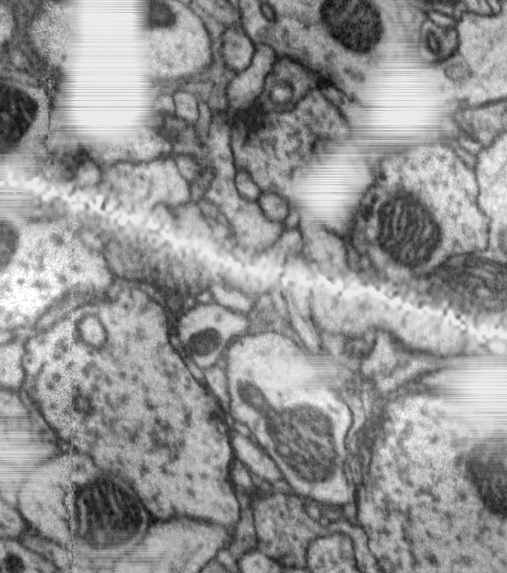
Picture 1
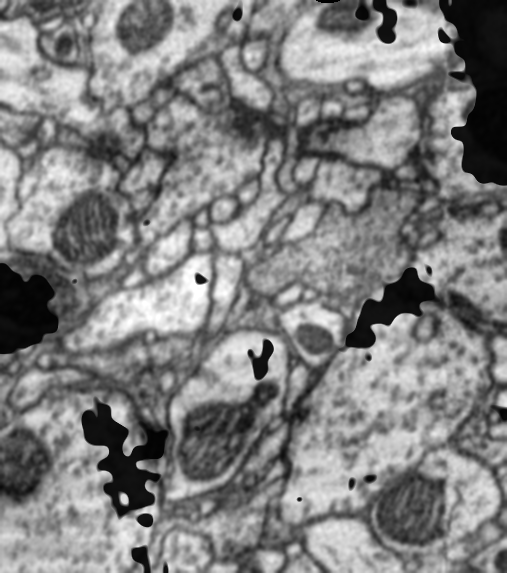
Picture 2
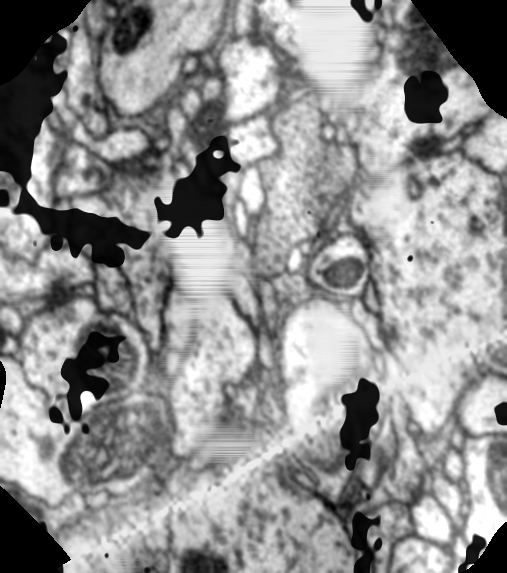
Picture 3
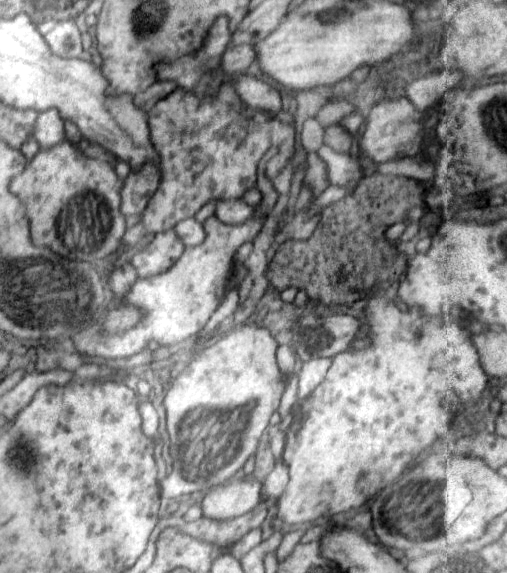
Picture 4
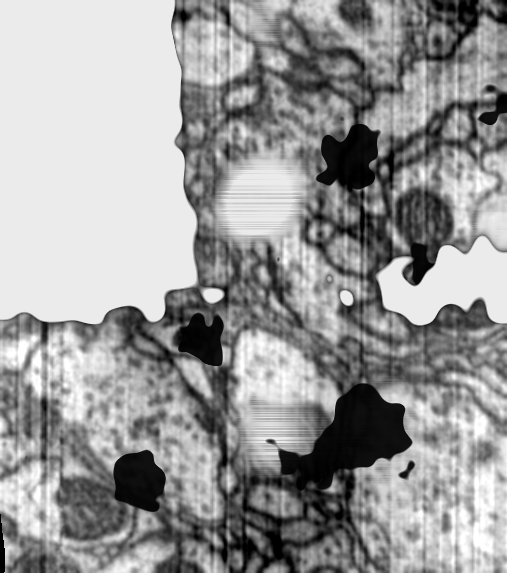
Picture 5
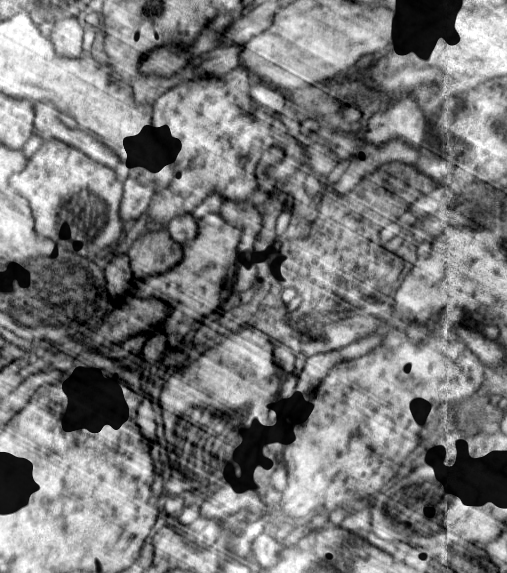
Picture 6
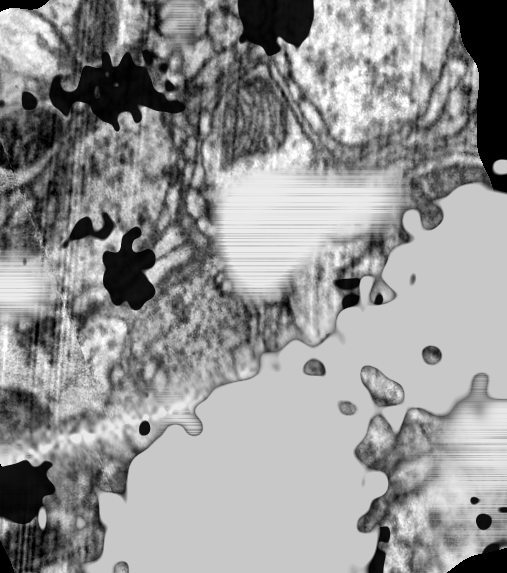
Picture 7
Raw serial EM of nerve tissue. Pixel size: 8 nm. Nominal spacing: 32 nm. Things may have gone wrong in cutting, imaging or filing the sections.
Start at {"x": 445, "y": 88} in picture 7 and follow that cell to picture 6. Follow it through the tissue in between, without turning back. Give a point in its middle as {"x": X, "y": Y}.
{"x": 5, "y": 409}

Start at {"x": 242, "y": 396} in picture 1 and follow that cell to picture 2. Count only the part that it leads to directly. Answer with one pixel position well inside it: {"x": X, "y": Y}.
{"x": 216, "y": 417}

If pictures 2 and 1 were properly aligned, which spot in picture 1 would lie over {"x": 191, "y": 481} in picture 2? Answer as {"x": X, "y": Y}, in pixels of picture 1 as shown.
{"x": 326, "y": 485}

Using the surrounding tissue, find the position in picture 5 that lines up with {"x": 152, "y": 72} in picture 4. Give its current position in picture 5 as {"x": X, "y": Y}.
{"x": 354, "y": 72}

